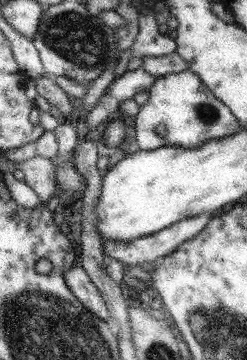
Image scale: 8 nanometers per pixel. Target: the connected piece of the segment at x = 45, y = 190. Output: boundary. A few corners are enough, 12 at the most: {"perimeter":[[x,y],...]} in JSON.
{"perimeter":[[35,156],[17,164],[45,206],[57,196],[56,166]]}

